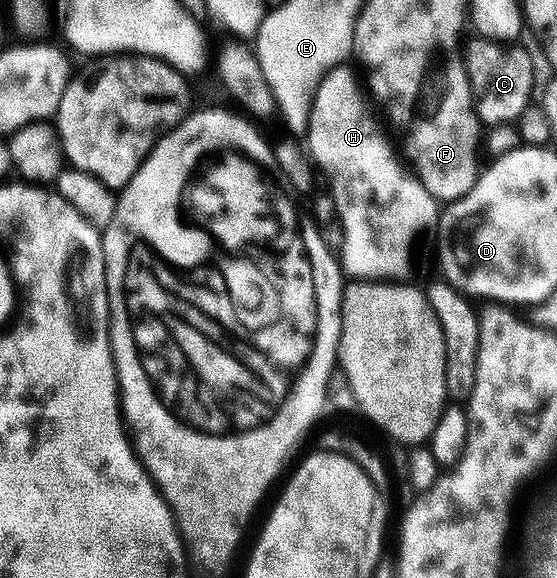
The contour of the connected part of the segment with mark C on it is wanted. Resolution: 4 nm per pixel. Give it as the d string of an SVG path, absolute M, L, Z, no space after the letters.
M475 39L468 45L468 77L467 84L472 86L476 114L485 126L512 125L520 117L525 108L533 100L532 88L536 85L536 65L532 57L524 49L519 49L519 44L504 44L494 41Z

